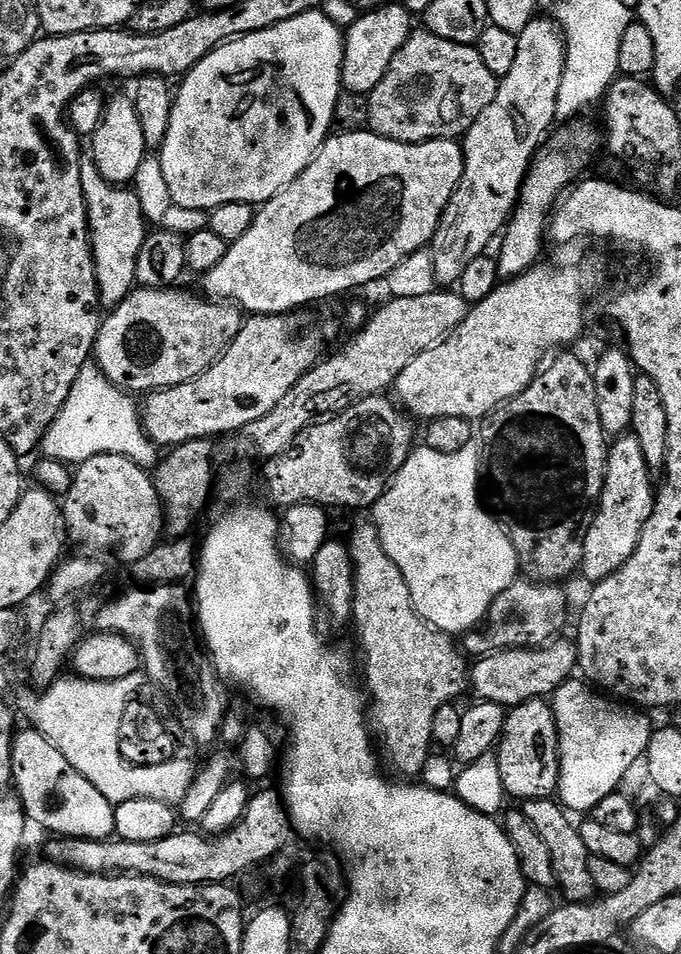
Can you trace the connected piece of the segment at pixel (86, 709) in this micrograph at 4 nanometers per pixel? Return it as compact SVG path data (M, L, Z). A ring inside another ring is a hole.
M75 674L65 675L55 680L48 688L43 689L40 695L40 708L36 708L36 721L31 723L35 731L41 732L45 738L102 794L102 798L109 800L114 806L122 802L130 802L130 798L150 798L151 800L165 800L167 804L179 806L186 798L187 791L195 780L197 769L188 760L177 758L166 762L162 766L138 766L126 762L120 753L120 723L122 722L122 710L126 702L131 700L133 695L141 691L140 688L146 684L145 677L137 674L118 678L117 680L86 680Z

